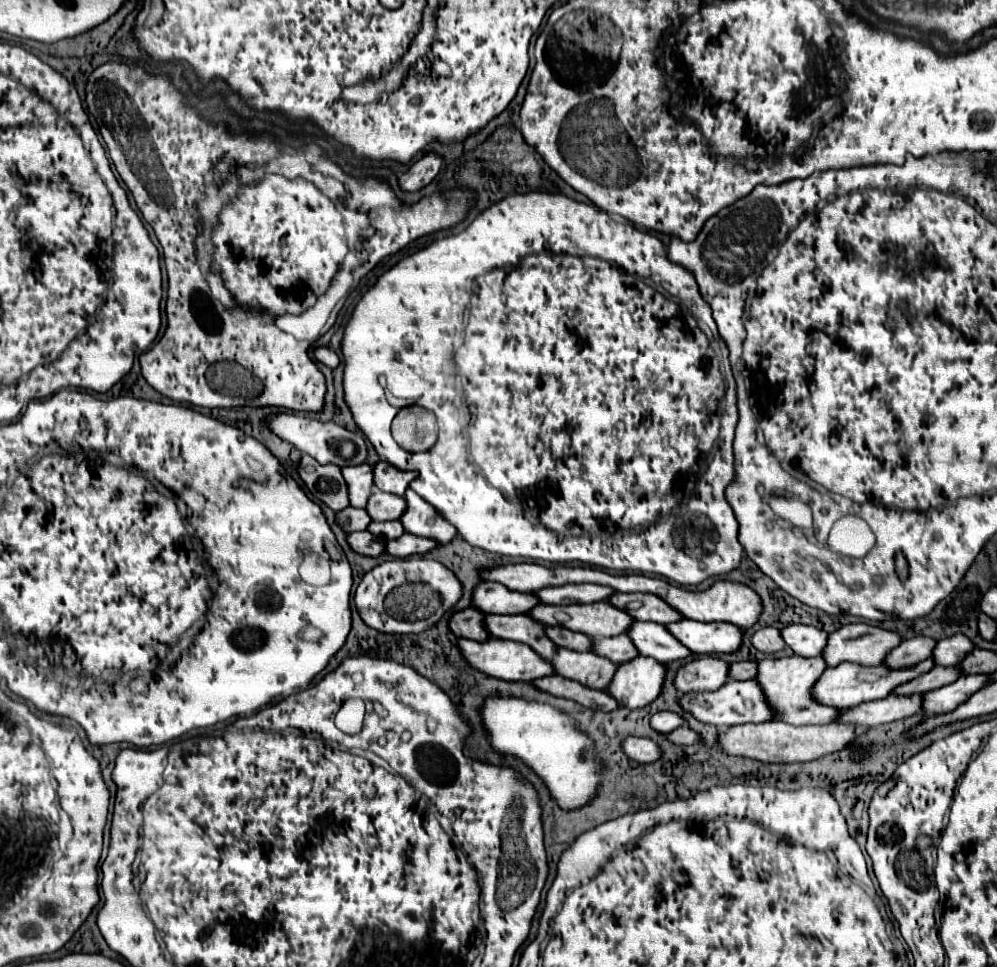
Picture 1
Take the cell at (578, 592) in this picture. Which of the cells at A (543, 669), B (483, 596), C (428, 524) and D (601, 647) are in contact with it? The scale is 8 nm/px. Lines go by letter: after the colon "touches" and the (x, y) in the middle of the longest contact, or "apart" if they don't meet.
A: apart
B: touches (536, 597)
C: apart
D: apart

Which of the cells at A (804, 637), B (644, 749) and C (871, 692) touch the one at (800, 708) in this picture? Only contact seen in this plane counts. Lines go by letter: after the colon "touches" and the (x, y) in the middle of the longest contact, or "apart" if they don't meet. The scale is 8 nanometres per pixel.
A: touches (806, 656)
B: apart
C: touches (815, 699)

